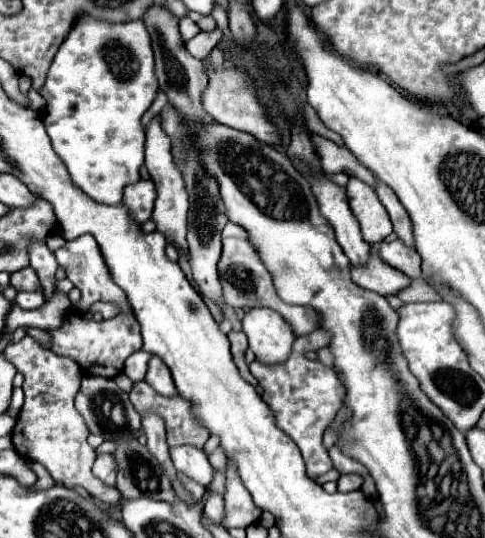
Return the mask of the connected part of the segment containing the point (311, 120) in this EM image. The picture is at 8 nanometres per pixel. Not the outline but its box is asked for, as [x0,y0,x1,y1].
[304,104,342,144]

